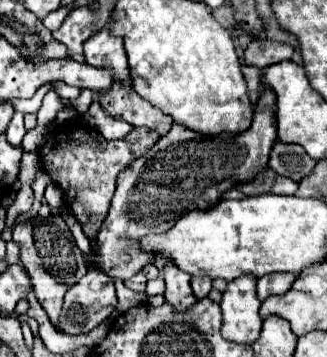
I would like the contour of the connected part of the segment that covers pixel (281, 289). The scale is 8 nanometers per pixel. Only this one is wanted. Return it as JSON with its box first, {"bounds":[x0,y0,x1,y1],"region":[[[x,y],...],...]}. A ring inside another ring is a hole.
{"bounds":[257,273,295,301],"region":[[[271,273],[261,279],[257,279],[257,297],[259,301],[265,301],[269,295],[281,295],[291,289],[295,281],[293,273]]]}

